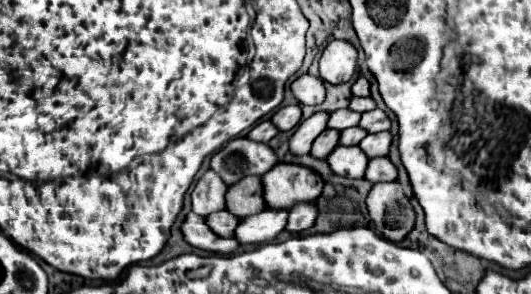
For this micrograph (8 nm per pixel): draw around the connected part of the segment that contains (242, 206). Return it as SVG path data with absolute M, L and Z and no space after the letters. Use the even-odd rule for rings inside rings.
M247 176L237 184L229 186L225 198L225 210L235 214L237 218L257 214L263 208L265 202L263 202L263 186L259 176Z

